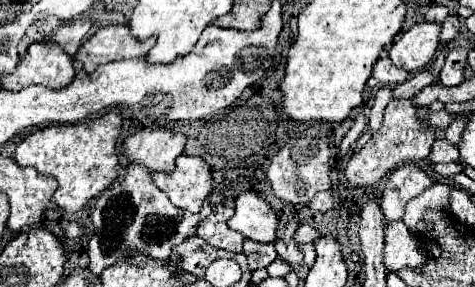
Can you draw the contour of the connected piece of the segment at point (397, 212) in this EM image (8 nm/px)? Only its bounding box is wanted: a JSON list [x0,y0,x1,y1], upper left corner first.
[381,164,433,224]

